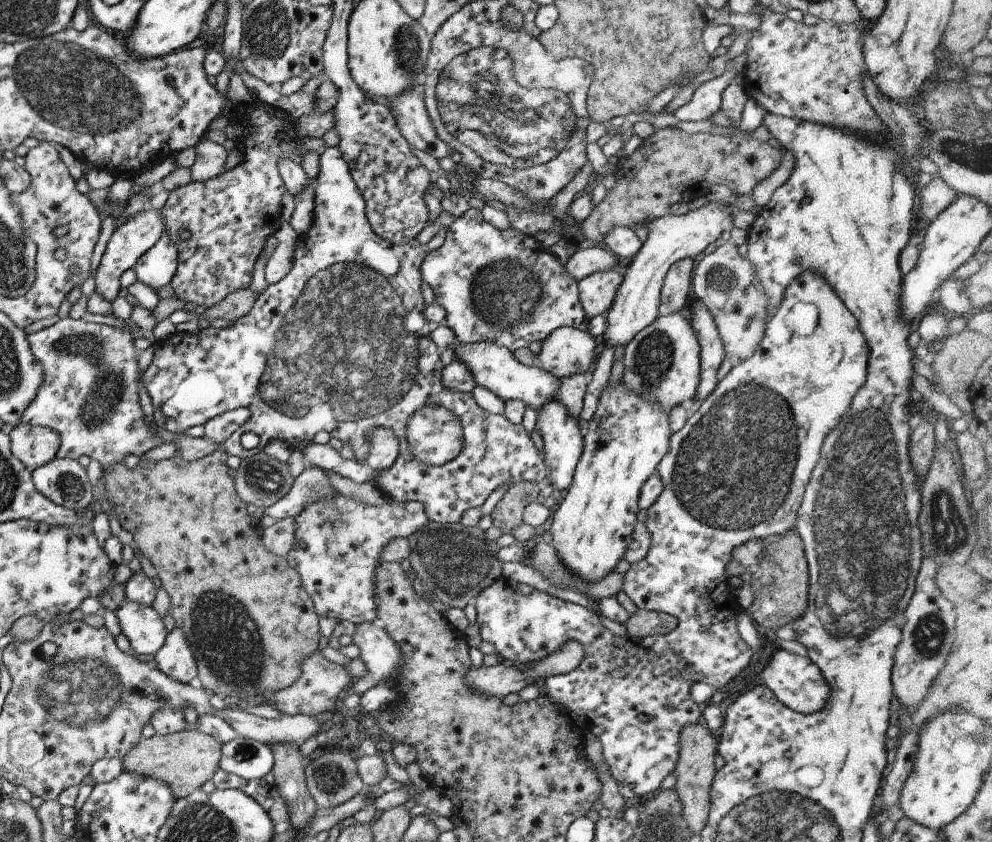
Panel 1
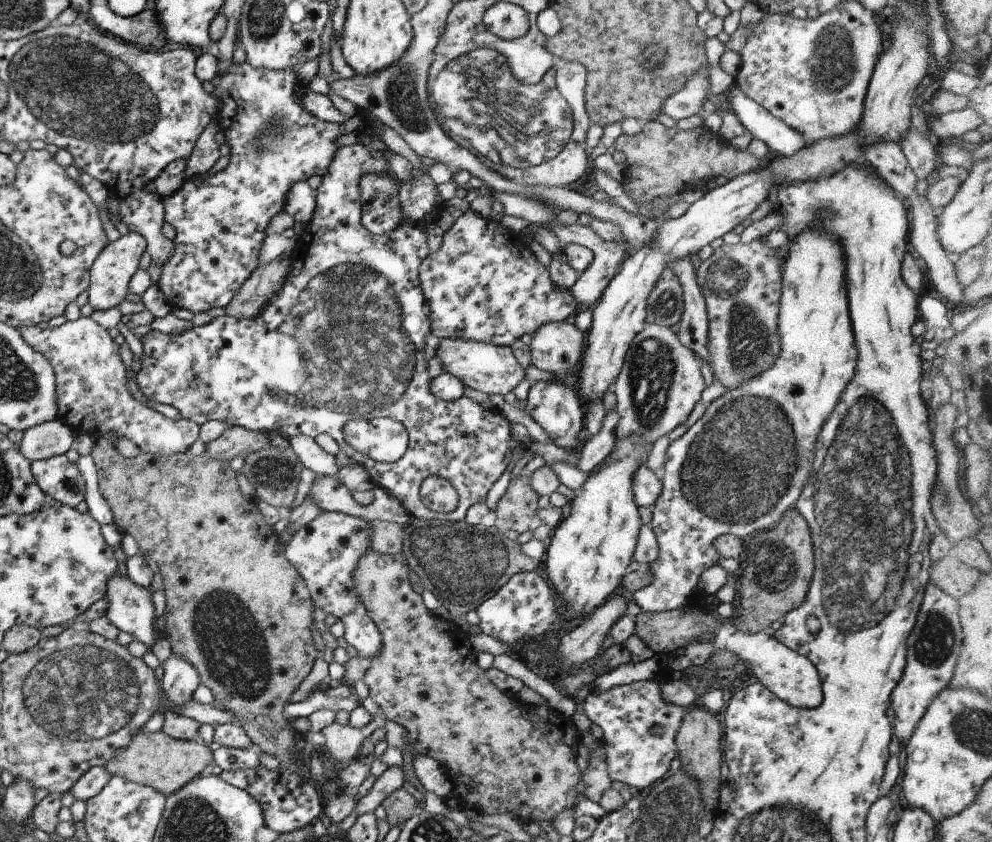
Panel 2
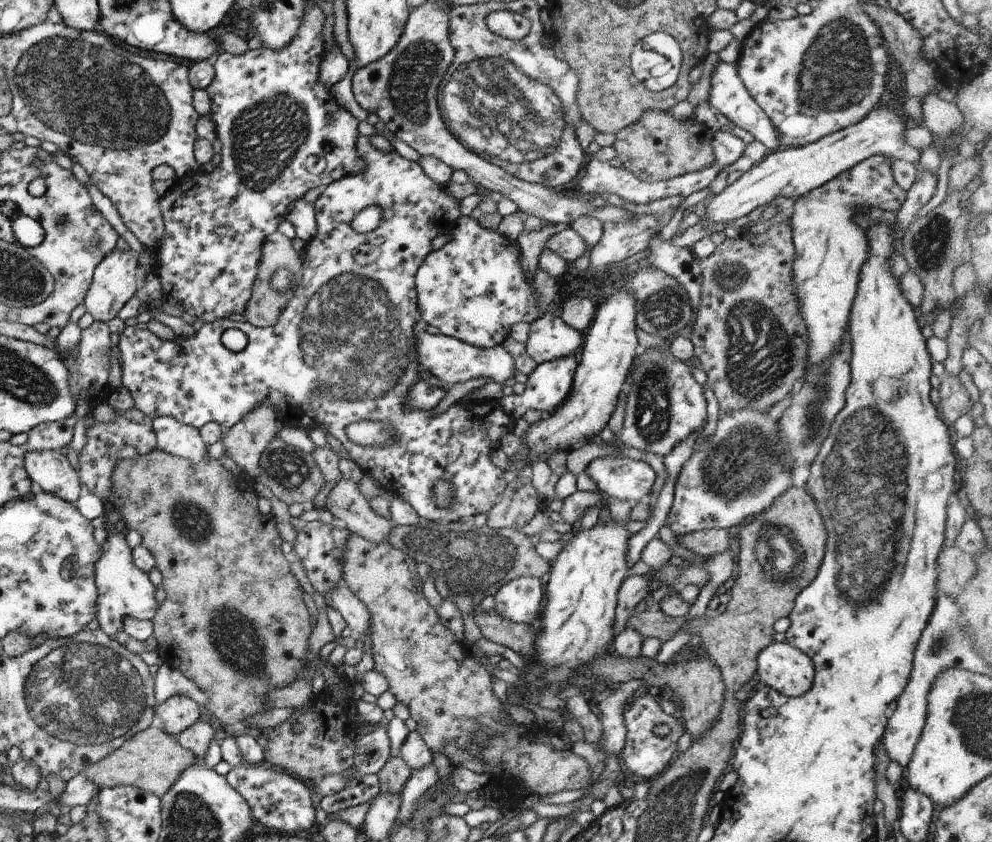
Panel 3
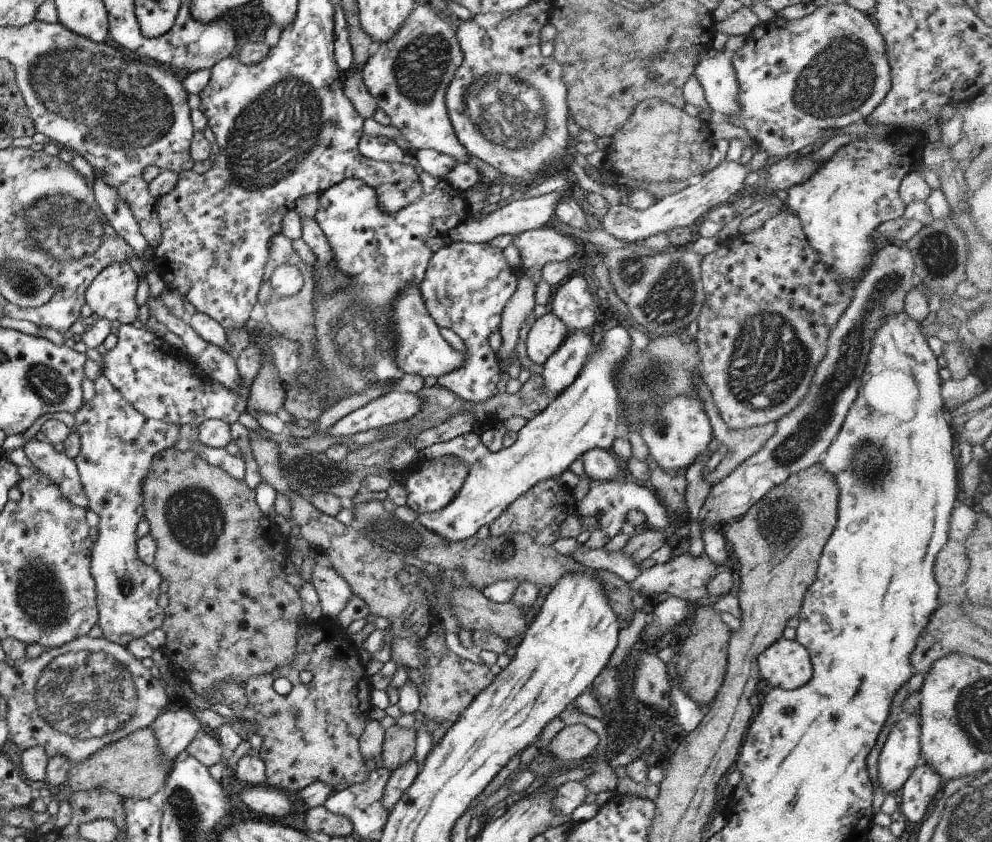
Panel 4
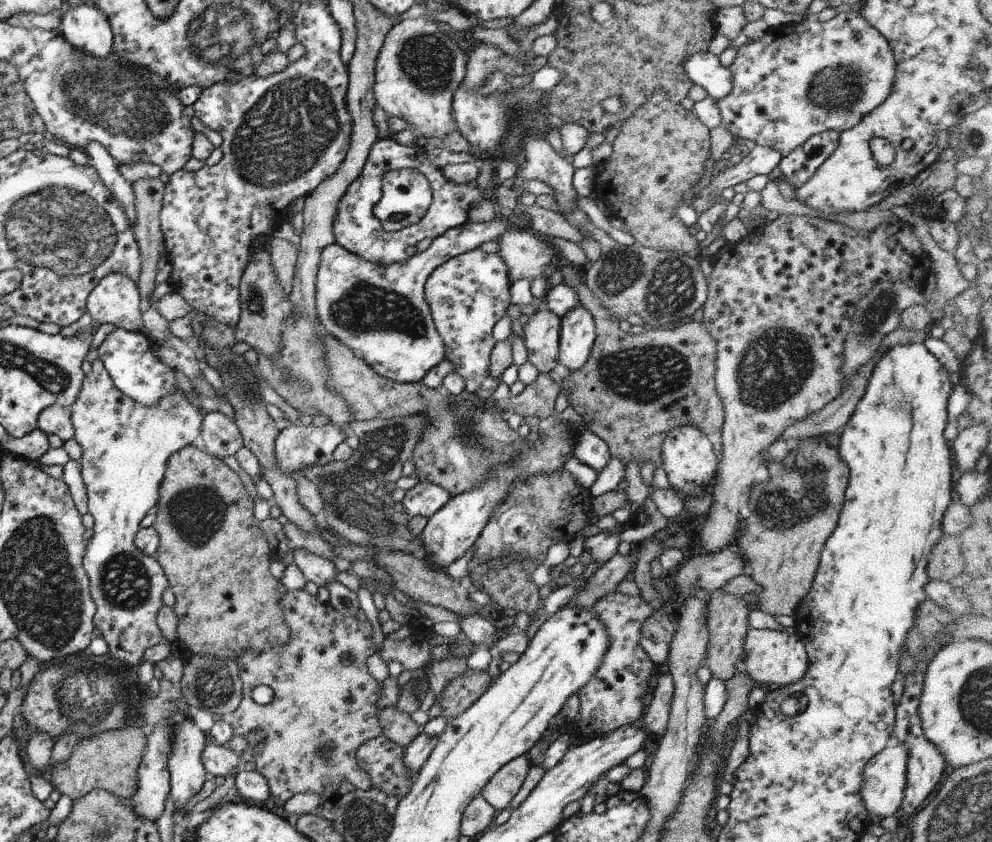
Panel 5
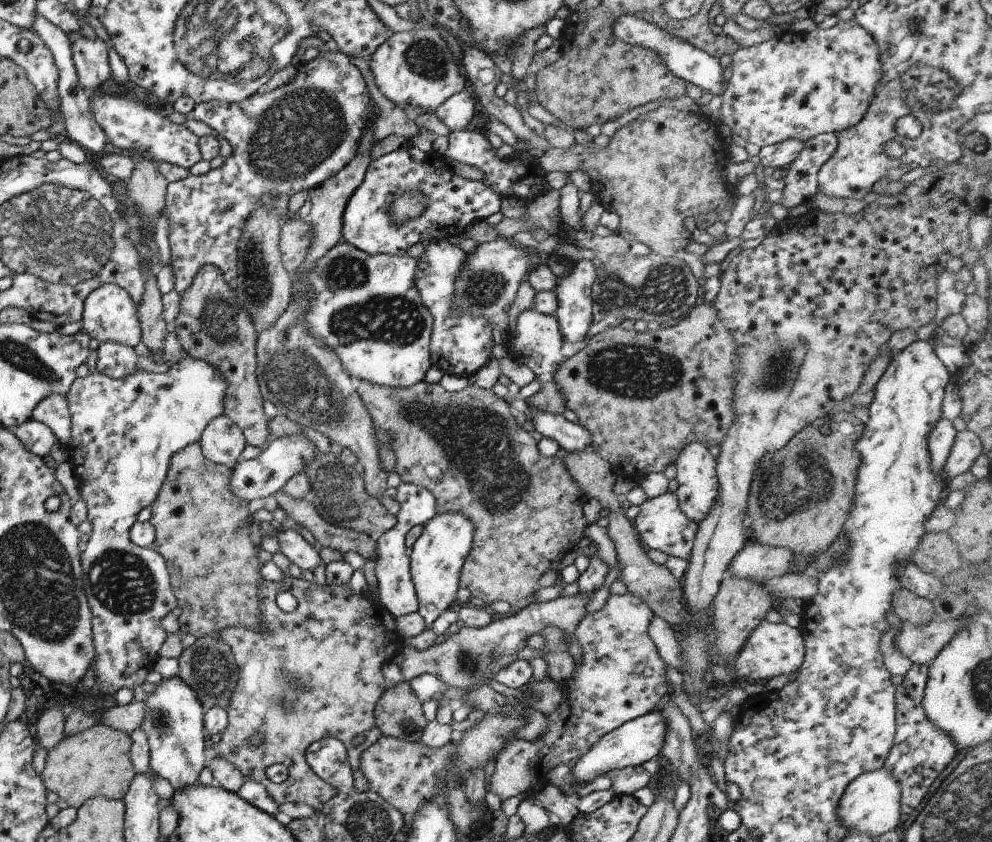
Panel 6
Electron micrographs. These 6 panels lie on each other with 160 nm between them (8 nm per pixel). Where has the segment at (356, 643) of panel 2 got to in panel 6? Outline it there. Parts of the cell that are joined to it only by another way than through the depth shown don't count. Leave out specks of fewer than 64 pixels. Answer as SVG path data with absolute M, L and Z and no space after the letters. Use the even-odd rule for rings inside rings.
M297 527L285 531L277 531L279 553L295 564L301 572L313 572L321 564L319 550L309 537Z

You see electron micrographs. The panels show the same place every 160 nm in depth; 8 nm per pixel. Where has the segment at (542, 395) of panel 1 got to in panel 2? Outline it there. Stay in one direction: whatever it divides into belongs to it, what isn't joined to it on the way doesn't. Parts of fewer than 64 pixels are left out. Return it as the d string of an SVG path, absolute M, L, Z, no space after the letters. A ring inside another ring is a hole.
M441 339L435 356L439 359L443 372L457 378L464 387L485 395L505 396L524 380L524 370L517 365L510 348L507 346L462 339Z

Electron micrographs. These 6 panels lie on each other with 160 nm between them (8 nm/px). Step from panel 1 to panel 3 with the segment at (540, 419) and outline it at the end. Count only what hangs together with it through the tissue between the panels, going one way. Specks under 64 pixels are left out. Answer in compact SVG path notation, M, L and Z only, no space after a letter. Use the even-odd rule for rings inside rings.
M569 354L561 359L549 360L543 364L539 364L536 368L527 375L527 381L524 383L525 388L521 394L513 394L502 396L498 406L507 416L517 418L524 417L527 413L537 410L541 412L541 416L549 416L552 411L556 411L565 398L569 395L569 390L572 388L573 374L577 364L577 354Z

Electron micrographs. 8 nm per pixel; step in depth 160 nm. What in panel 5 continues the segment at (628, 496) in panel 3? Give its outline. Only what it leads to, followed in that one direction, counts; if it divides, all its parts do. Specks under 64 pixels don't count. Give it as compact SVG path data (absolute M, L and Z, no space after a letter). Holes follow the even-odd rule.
M581 430L577 436L577 442L573 446L572 456L582 464L589 466L595 472L599 473L610 460L609 448L605 442L588 432Z

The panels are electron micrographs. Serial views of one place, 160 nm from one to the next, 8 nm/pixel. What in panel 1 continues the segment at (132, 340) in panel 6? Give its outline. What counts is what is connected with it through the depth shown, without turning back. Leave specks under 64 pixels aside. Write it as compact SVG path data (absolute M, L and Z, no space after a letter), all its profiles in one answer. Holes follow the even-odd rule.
M148 205L128 218L122 225L115 228L105 246L99 264L97 264L97 268L95 268L95 273L93 274L95 284L94 292L109 302L117 297L117 292L119 292L120 289L119 276L121 276L127 268L132 269L137 259L157 242L157 239L163 232L164 220L161 213L153 210Z

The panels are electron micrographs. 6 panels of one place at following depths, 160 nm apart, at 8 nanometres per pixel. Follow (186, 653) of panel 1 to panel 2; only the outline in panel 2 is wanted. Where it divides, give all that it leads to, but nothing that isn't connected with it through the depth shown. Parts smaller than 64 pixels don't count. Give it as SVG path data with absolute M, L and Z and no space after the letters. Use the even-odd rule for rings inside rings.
M172 655L163 662L161 669L163 677L159 686L164 698L173 707L187 705L200 684L196 671L186 661Z

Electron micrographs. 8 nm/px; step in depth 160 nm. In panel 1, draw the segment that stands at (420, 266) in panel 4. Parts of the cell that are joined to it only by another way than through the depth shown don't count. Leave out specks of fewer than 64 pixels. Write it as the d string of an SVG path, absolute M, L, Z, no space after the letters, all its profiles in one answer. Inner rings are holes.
M325 147L324 151L318 156L318 175L316 176L312 187L314 189L314 207L312 212L311 226L307 232L297 235L293 249L293 258L289 272L275 284L267 285L256 296L251 310L241 318L235 319L233 323L225 328L206 327L202 328L197 334L190 333L172 333L162 341L159 340L154 344L153 357L147 369L141 372L141 380L145 390L153 405L158 405L166 419L176 420L177 430L182 432L198 424L205 424L210 418L220 415L221 413L243 407L249 411L248 419L237 429L225 442L225 451L229 455L235 455L242 459L257 453L270 440L282 440L289 444L289 447L295 448L297 444L304 444L311 441L314 434L320 430L329 433L330 438L337 438L343 444L347 444L353 450L353 459L357 462L365 460L368 453L368 442L366 434L372 431L373 427L385 427L391 429L398 438L398 455L394 463L385 470L377 471L374 474L373 482L385 494L389 500L397 504L408 503L409 501L419 501L424 508L425 516L433 523L448 524L449 522L458 522L461 514L467 508L481 506L485 498L499 484L512 480L516 482L530 482L542 485L544 483L547 470L544 462L540 457L539 450L532 443L525 430L519 425L514 425L507 420L504 415L494 415L486 410L479 408L473 397L469 393L461 391L450 391L440 384L440 372L443 368L439 362L440 350L435 346L429 337L433 325L426 321L422 315L425 306L420 294L420 264L424 261L426 249L415 238L407 241L405 244L393 244L388 240L382 239L374 234L370 229L364 213L364 200L358 191L357 185L353 182L347 163L342 159L341 153L337 147ZM426 405L441 406L452 412L457 417L460 429L462 430L462 447L455 459L445 462L441 466L433 466L420 463L413 455L410 454L406 438L406 420L420 408ZM244 432L253 432L258 436L258 444L254 449L243 449L239 443L239 438Z

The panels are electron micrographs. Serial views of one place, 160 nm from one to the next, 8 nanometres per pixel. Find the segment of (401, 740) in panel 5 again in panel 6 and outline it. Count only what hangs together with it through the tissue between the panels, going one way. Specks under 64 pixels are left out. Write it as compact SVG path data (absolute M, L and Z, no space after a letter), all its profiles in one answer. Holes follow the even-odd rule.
M407 682L389 686L374 707L374 722L383 737L419 741L426 726L422 704Z

